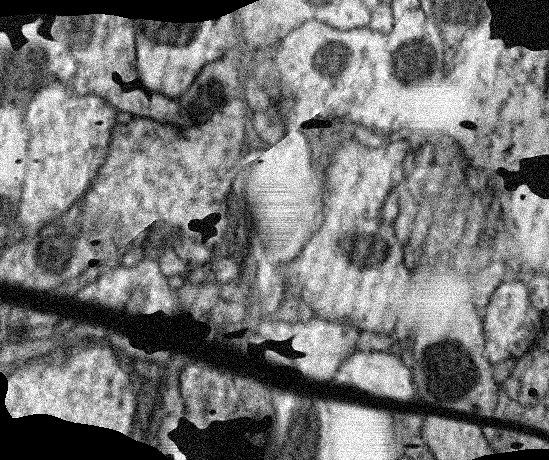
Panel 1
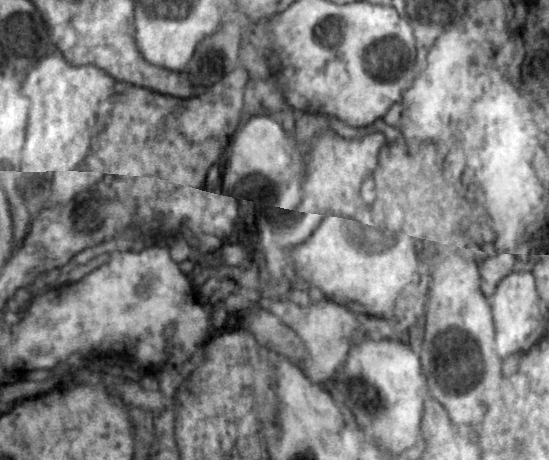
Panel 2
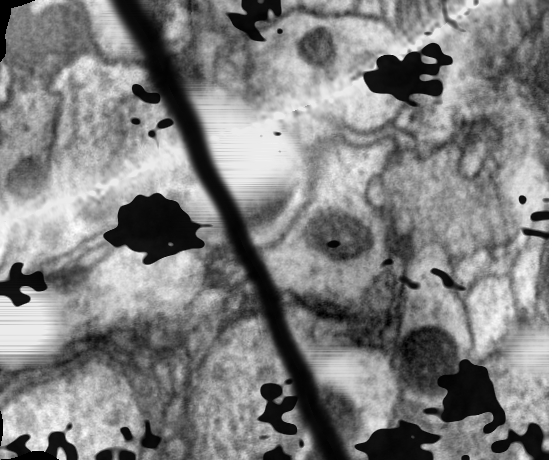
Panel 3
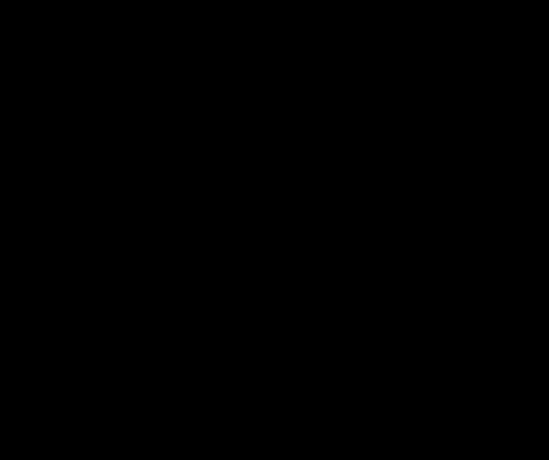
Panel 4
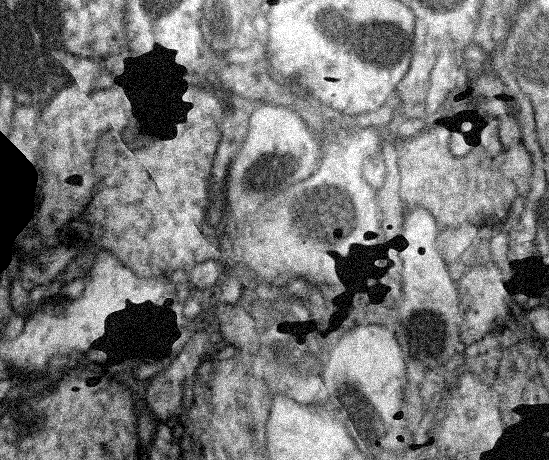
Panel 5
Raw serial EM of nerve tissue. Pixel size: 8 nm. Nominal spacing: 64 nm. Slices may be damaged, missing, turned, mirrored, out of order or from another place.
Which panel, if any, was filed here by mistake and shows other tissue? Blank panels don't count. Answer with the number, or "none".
none

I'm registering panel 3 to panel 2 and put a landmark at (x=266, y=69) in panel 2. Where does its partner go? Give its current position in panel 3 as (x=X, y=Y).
(x=248, y=88)

